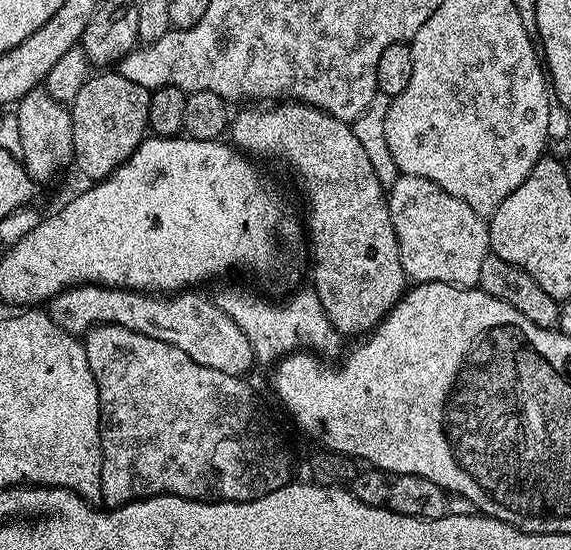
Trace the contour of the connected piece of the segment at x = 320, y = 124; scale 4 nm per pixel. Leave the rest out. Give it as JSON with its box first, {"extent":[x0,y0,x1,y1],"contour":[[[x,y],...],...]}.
{"extent":[228,101,408,336],"contour":[[[282,101],[277,105],[267,106],[270,107],[267,111],[261,111],[261,109],[258,108],[261,106],[258,105],[246,105],[243,107],[246,108],[244,108],[239,115],[237,112],[237,114],[233,116],[232,122],[228,128],[228,135],[232,140],[233,146],[250,157],[255,157],[254,155],[275,155],[276,158],[283,159],[283,161],[298,174],[298,179],[302,182],[302,191],[306,194],[306,207],[310,210],[306,215],[306,219],[304,215],[304,223],[308,228],[309,246],[310,243],[314,246],[315,263],[312,290],[314,294],[318,296],[320,305],[324,305],[324,309],[328,313],[328,317],[332,321],[332,325],[339,336],[365,336],[377,327],[378,322],[397,305],[398,300],[401,299],[408,290],[408,280],[404,273],[404,265],[400,261],[400,245],[396,241],[396,229],[392,225],[392,213],[390,212],[390,200],[388,198],[387,188],[383,187],[380,177],[376,177],[376,173],[372,169],[372,161],[368,161],[368,153],[364,153],[364,145],[360,145],[360,141],[356,137],[353,126],[351,126],[347,120],[332,117],[328,113],[319,111],[316,107],[310,107],[307,103],[296,103],[293,101]]]}

